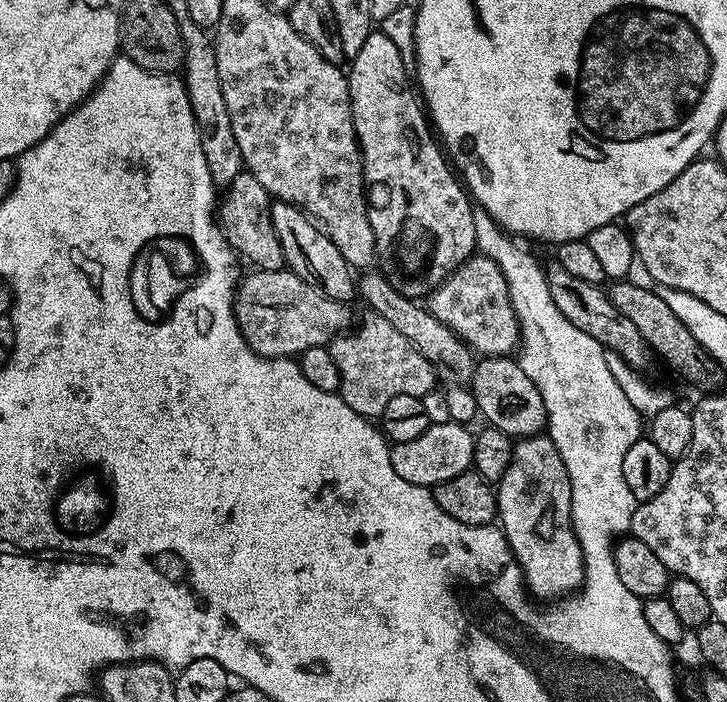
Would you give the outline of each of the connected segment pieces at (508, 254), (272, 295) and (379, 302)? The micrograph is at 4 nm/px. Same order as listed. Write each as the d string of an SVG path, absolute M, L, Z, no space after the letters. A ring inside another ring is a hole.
M473 207L474 234L476 238L476 252L481 256L489 256L502 270L506 278L506 286L510 290L510 302L514 306L514 314L520 323L520 343L518 359L522 370L538 386L538 394L542 394L542 402L546 406L548 422L546 435L554 442L558 454L562 454L562 462L568 471L570 486L572 487L572 528L580 543L584 555L584 570L596 580L618 581L618 570L614 566L612 549L614 541L623 537L631 526L632 515L635 514L638 502L634 494L630 494L630 486L626 486L626 478L622 474L622 458L626 458L626 450L634 446L636 440L641 439L640 412L651 418L658 414L658 410L666 410L674 402L664 388L655 388L647 384L639 376L637 369L618 354L606 351L590 334L585 334L558 310L554 298L550 296L550 286L544 277L546 268L539 264L517 237L507 233L500 227L500 223L488 213L485 208Z
M291 270L249 273L245 280L243 277L239 281L234 307L236 325L254 354L266 360L296 358L306 350L331 344L337 336L349 331L352 312L345 301L330 298L321 288L306 283Z
M368 270L364 276L358 280L358 296L361 296L369 304L371 311L377 316L386 318L398 334L402 334L412 345L420 351L422 358L432 364L437 377L445 385L462 384L471 385L472 375L476 369L478 360L471 348L450 330L434 314L428 311L423 303L417 302L413 297L402 295L393 284L388 281L388 277L376 270Z

